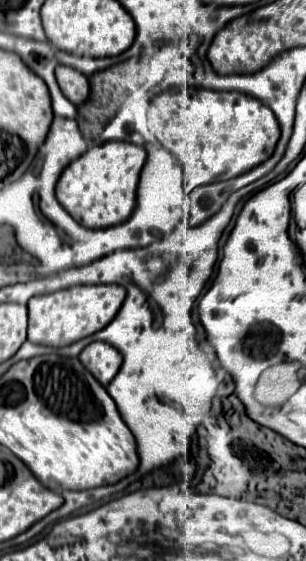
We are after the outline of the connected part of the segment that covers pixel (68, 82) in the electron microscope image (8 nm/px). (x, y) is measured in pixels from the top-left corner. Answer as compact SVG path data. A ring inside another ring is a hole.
M58 66L56 68L56 80L60 84L62 94L72 102L72 104L82 104L88 98L88 78L82 72L76 72L74 68L68 66Z

